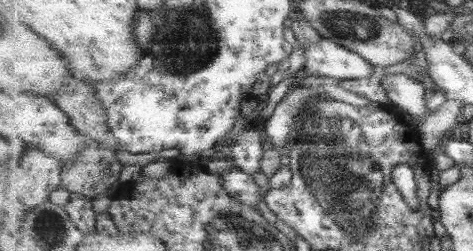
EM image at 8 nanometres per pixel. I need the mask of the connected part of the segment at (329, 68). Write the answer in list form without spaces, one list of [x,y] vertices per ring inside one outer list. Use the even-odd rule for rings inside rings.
[[[331,39],[310,44],[297,44],[302,48],[307,74],[331,77],[340,81],[371,78],[377,74],[376,67],[358,52]]]

